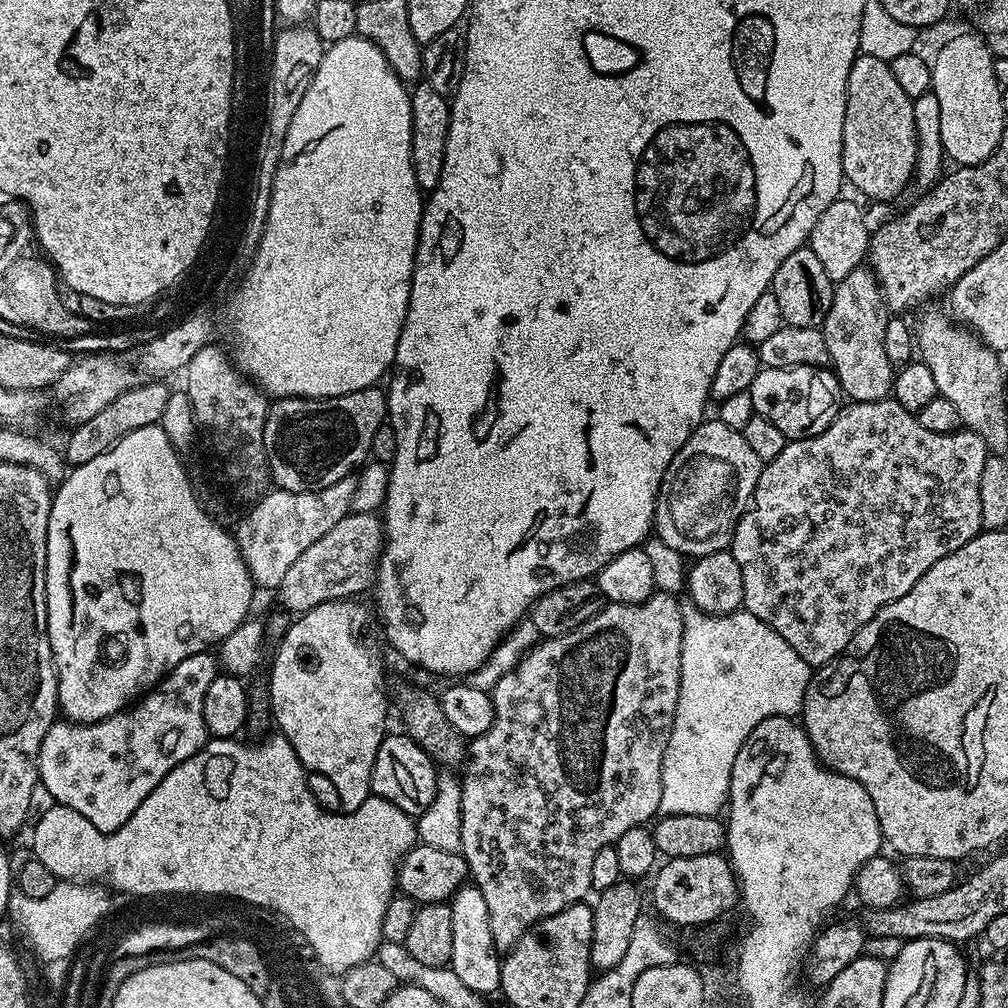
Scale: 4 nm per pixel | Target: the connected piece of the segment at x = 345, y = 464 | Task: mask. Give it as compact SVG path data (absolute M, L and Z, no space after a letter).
M380 386L325 400L307 400L301 396L277 399L269 407L264 427L264 449L271 483L276 488L291 492L313 492L326 486L334 486L334 482L353 475L369 459L374 434L387 419L388 397L385 389Z

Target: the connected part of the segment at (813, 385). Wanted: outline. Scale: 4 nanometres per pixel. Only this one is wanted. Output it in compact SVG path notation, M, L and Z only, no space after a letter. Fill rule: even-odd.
M795 364L789 368L761 367L758 378L748 387L756 407L755 415L774 422L782 430L785 441L801 440L822 434L834 422L838 411L836 396L841 395L836 374L828 366Z

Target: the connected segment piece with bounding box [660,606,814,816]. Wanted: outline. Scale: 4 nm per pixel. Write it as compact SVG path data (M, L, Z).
M684 608L682 654L680 655L680 693L674 714L674 726L666 754L662 758L662 802L660 812L665 816L702 814L716 816L730 796L730 774L734 758L742 750L742 742L762 722L771 716L795 717L804 707L808 683L812 681L813 665L802 658L766 622L743 610L712 616L701 608Z

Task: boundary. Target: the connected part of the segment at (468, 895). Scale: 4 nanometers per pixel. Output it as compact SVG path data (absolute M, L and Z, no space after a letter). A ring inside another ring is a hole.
M465 886L452 897L450 903L454 922L454 950L450 967L465 986L470 986L470 990L481 994L499 993L502 956L494 946L494 934L490 934L490 914L486 910L482 890Z

